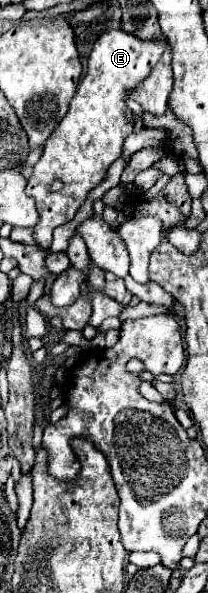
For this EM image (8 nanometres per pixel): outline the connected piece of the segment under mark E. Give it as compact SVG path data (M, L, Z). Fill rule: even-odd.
M121 29L105 31L95 41L87 61L87 73L77 87L69 111L45 141L43 157L33 167L33 175L27 183L27 195L35 199L39 213L39 223L35 225L33 235L37 247L49 249L53 229L75 217L87 199L87 193L103 181L109 165L121 157L123 141L133 133L133 121L129 117L131 111L125 107L123 97L129 87L135 87L141 79L145 79L145 75L149 75L165 51L165 45L165 39L143 41ZM55 179L63 183L63 189L51 191L51 183Z

